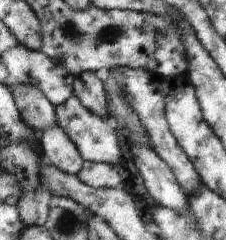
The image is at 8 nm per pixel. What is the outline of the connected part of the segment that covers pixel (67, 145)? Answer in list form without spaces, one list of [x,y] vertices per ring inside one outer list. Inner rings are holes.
[[[58,123],[38,135],[43,135],[40,136],[39,147],[50,165],[69,175],[80,173],[84,167],[84,156]]]

